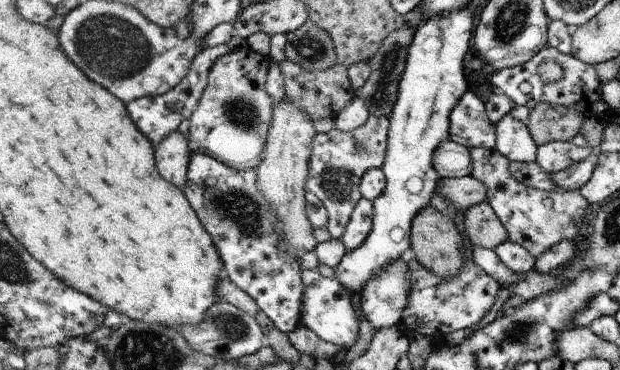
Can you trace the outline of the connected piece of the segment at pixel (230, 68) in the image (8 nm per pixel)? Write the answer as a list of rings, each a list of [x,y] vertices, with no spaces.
[[[248,45],[222,55],[213,63],[204,97],[189,119],[188,141],[194,154],[211,155],[236,171],[261,165],[273,121],[272,99],[265,88],[271,64],[268,56]]]

